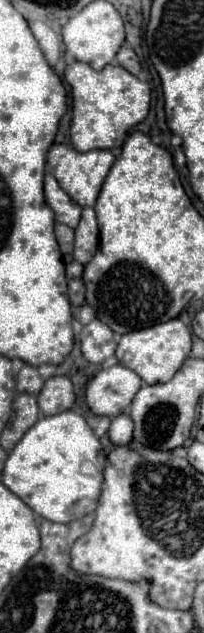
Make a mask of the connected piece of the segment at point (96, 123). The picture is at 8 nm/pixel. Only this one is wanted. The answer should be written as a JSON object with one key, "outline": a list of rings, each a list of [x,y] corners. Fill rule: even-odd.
{"outline":[[[75,61],[65,67],[65,79],[73,97],[73,119],[69,133],[77,151],[121,147],[129,129],[141,123],[149,113],[149,85],[139,81],[121,65],[105,65],[101,71],[95,71],[87,63]]]}

